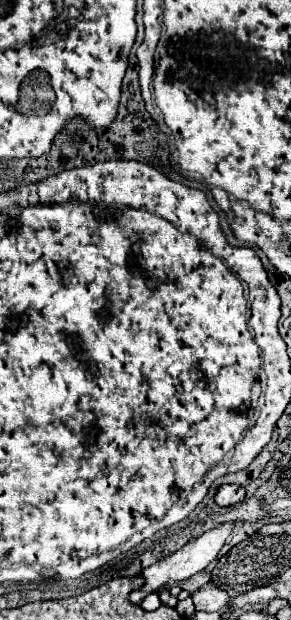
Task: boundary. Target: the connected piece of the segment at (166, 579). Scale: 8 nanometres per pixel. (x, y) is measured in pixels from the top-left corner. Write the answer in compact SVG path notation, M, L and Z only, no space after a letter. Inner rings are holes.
M224 522L224 524L220 524L220 526L216 526L216 528L208 530L208 532L204 532L200 538L190 540L184 548L176 550L174 554L166 556L164 560L160 560L160 562L156 562L156 564L148 566L148 568L144 570L144 576L142 576L142 578L144 578L144 586L138 588L136 592L132 592L132 594L130 594L130 600L132 600L134 604L140 604L140 602L146 598L146 594L158 592L162 586L166 588L166 586L170 586L170 584L174 584L174 582L186 580L186 578L190 578L190 576L202 572L202 570L218 556L220 548L224 546L224 540L230 536L230 532L232 532L232 528L234 528L236 524L238 524L238 522Z

